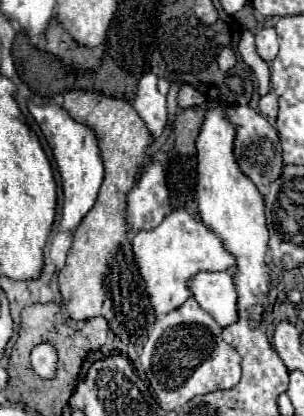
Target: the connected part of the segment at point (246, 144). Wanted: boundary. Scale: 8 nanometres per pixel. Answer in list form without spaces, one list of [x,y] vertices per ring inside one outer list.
[[[235,105],[227,111],[227,119],[237,127],[235,135],[235,157],[241,167],[241,171],[257,185],[257,189],[265,195],[265,189],[269,189],[271,181],[275,181],[281,175],[283,159],[281,159],[281,143],[277,137],[277,129],[263,117],[259,111],[249,109],[249,105]]]

